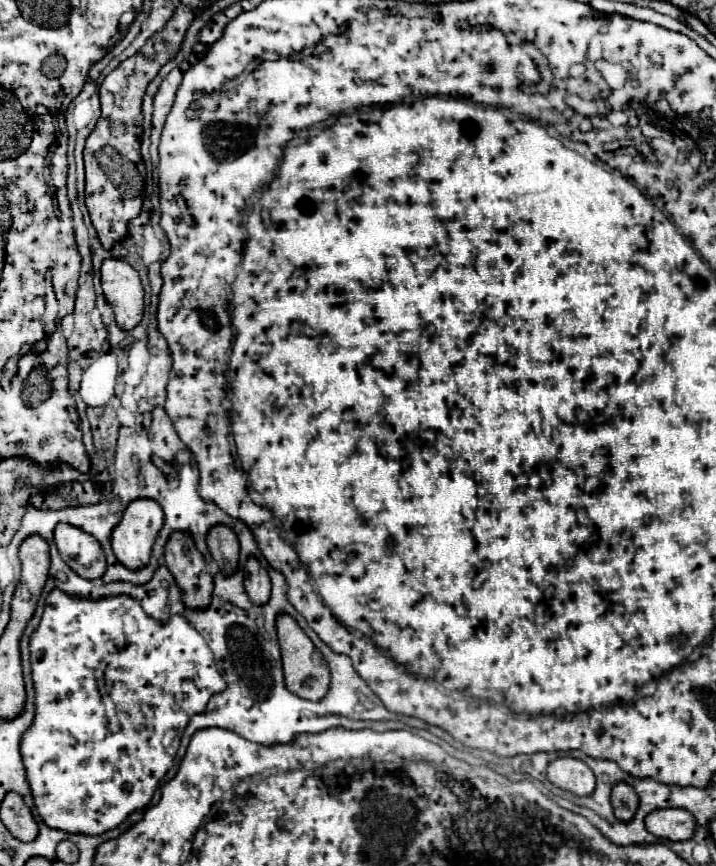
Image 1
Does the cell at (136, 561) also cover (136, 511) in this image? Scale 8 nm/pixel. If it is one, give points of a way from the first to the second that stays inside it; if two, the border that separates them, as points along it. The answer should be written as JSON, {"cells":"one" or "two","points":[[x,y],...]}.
{"cells":"one","points":[[129,530],[145,520]]}

